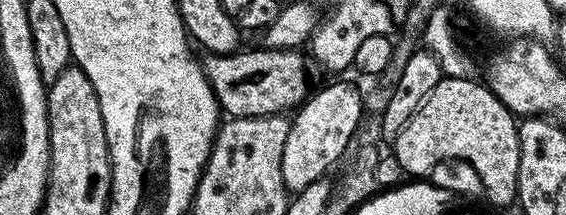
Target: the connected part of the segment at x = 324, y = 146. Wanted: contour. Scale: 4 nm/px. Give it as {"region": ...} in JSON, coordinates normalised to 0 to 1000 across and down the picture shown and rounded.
{"region":[[[604,367],[585,372],[590,377],[585,395],[572,400],[557,451],[553,437],[535,470],[512,563],[509,647],[502,665],[498,791],[502,851],[514,902],[537,888],[544,851],[571,837],[578,819],[576,800],[602,753],[604,712],[615,684],[615,647],[622,647],[636,572],[641,437],[636,414],[633,433],[629,400],[597,372]]]}

